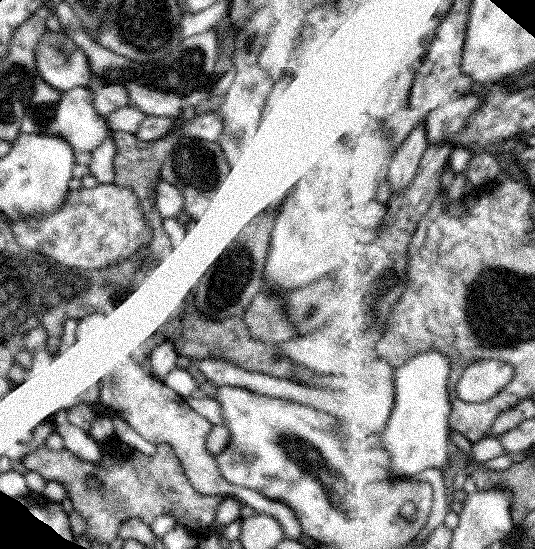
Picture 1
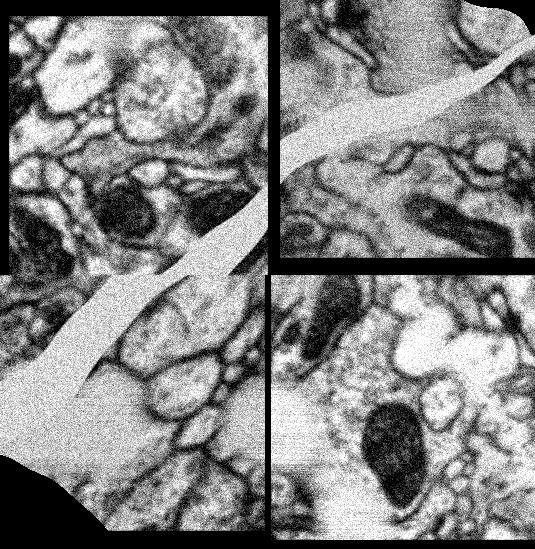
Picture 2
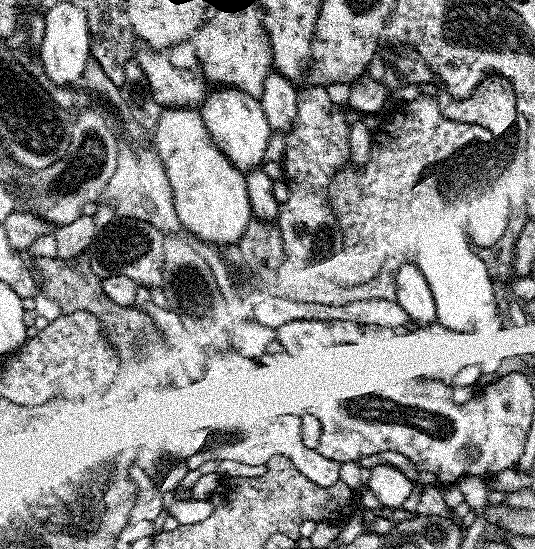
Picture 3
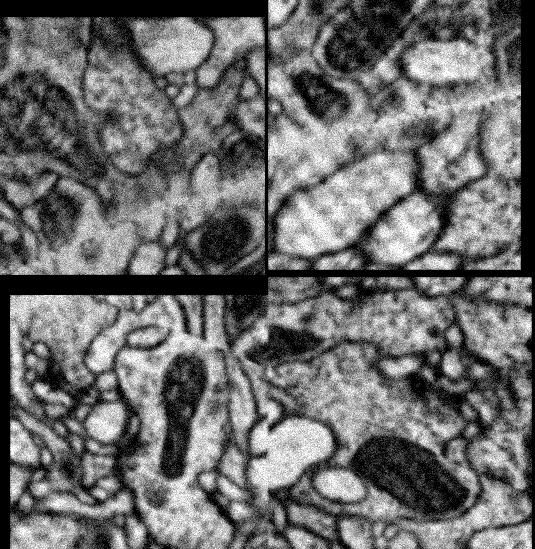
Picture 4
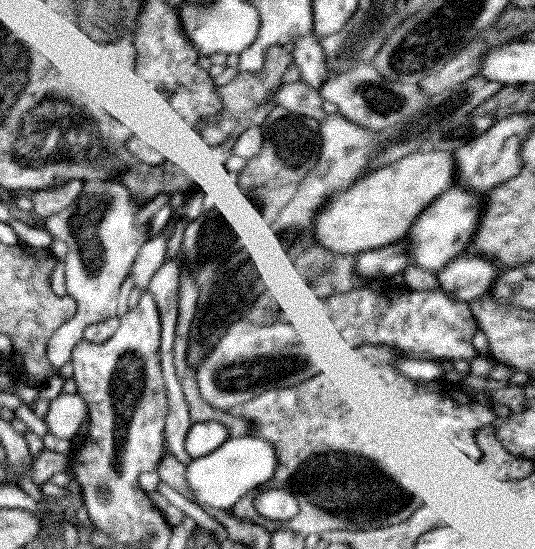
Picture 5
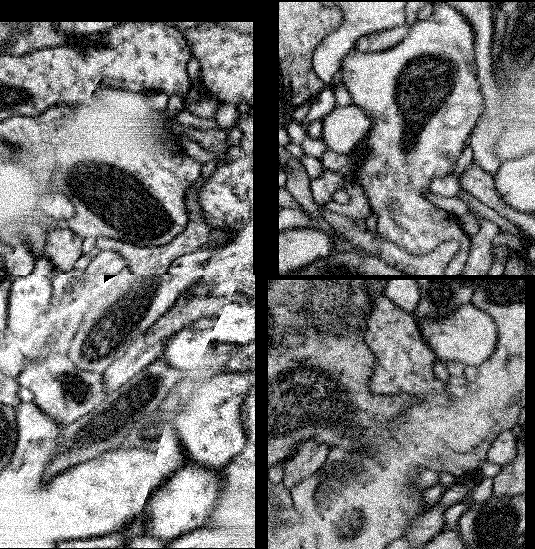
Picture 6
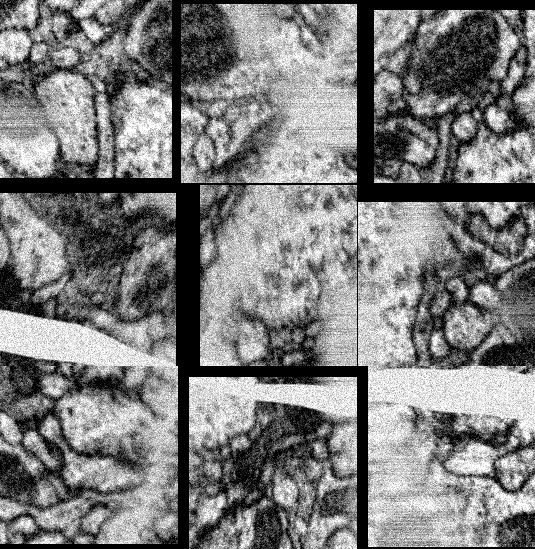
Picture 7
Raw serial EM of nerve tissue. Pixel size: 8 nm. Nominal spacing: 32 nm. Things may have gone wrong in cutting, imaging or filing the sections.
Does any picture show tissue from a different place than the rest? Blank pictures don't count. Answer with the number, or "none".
7

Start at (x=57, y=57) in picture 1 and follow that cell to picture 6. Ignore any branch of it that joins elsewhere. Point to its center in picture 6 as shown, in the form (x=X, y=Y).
(x=28, y=295)

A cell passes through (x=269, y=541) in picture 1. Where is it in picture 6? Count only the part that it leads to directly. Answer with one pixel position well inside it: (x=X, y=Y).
(x=344, y=127)

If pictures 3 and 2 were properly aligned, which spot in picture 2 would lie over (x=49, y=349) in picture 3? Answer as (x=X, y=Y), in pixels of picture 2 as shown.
(x=136, y=89)

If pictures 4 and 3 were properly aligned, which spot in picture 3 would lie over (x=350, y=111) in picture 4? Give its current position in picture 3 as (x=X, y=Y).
(x=102, y=136)

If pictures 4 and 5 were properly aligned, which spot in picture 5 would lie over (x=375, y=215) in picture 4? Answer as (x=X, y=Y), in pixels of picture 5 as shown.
(x=407, y=213)

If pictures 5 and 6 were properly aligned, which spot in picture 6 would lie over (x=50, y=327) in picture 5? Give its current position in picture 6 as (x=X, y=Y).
(x=314, y=38)

